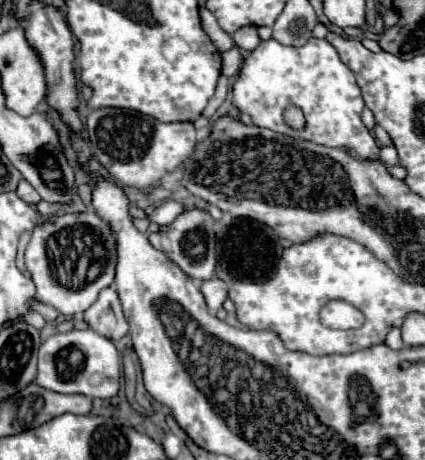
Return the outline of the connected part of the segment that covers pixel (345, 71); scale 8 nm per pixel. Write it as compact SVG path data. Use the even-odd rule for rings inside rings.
M311 38L299 48L283 46L277 40L261 42L241 66L239 80L233 86L233 102L241 112L251 116L255 126L283 132L291 138L313 140L323 146L343 146L355 158L379 158L379 148L361 122L365 104L355 76L327 40ZM289 106L303 110L305 128L295 130L285 124L283 112Z

